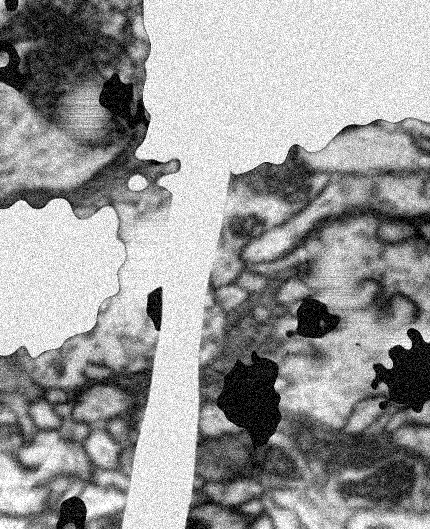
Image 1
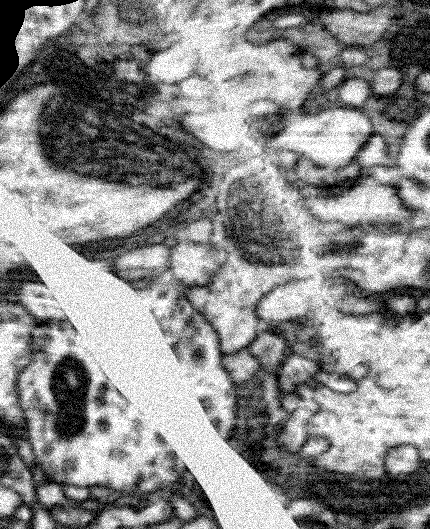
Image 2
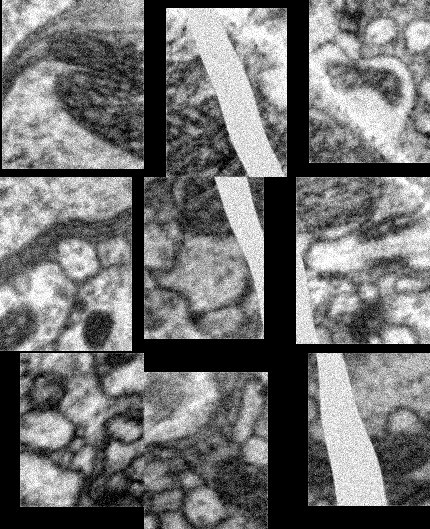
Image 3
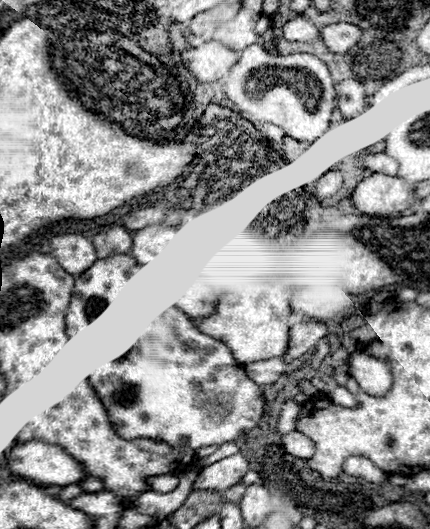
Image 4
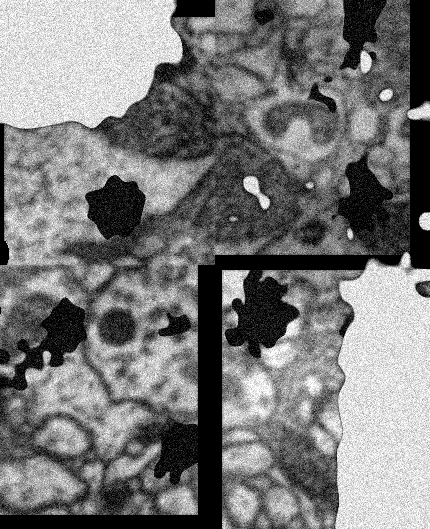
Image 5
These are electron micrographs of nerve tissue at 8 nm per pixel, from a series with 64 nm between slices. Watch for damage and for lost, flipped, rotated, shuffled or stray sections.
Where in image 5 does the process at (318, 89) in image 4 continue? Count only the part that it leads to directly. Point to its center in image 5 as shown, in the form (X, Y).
(310, 124)

